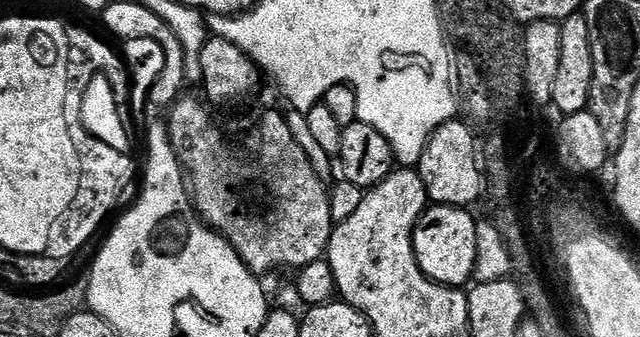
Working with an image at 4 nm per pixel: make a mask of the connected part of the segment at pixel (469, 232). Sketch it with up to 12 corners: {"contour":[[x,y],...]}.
{"contour":[[430,206],[413,231],[428,279],[464,288],[477,268],[477,224]]}

